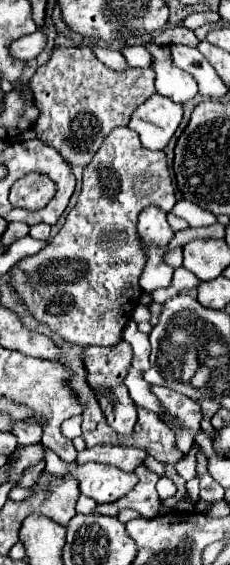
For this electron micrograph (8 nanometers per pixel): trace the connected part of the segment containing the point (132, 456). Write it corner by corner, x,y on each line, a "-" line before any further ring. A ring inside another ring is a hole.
97,445
91,449
85,449
77,455
77,463
109,463
113,467
121,467
121,471
135,471
145,461
145,451
137,447
121,447
121,445

